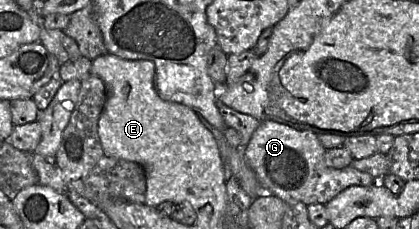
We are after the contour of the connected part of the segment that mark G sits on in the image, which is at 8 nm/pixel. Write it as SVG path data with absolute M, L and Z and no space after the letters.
M273 121L260 122L243 152L263 191L286 203L326 204L349 186L371 186L380 180L350 165L342 169L328 167L324 160L326 149L318 134Z

